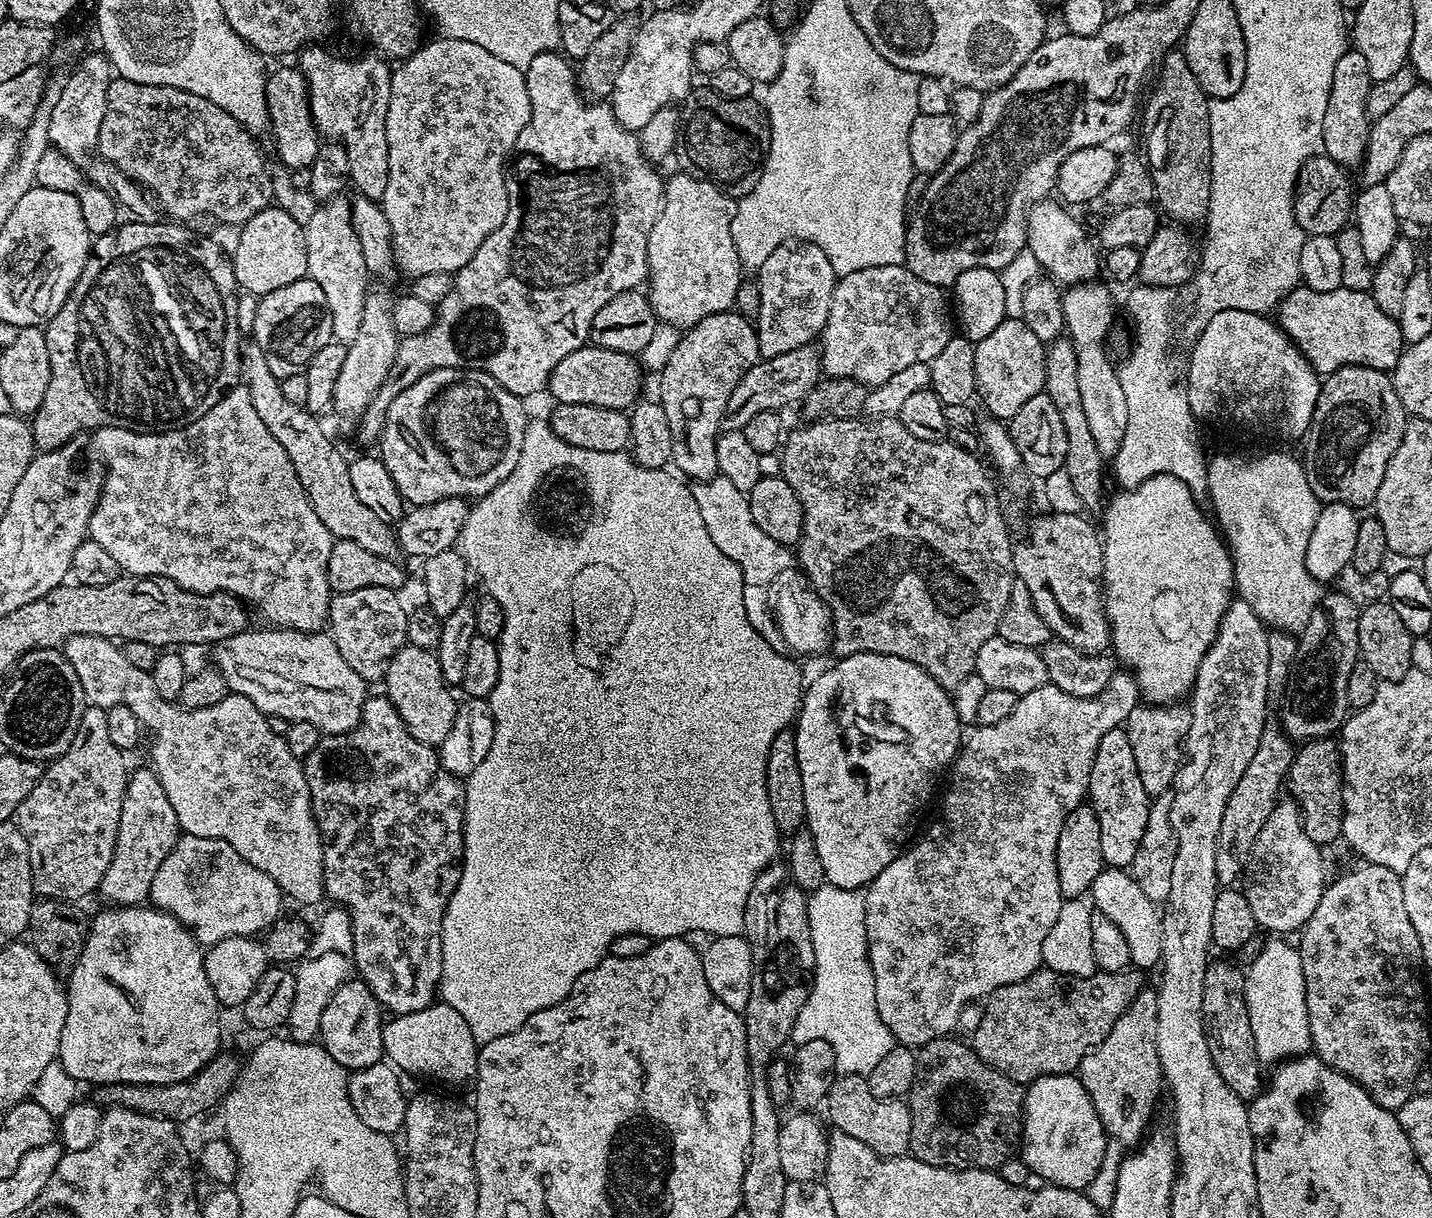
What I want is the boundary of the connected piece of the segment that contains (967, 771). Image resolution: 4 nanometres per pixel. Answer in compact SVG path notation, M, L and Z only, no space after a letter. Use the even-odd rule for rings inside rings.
M1128 670L1113 671L1112 681L1099 694L1090 698L1066 694L1049 682L1019 697L1014 706L1014 714L1002 718L1002 722L994 722L994 726L979 725L975 729L977 732L969 740L967 737L963 741L950 768L952 785L944 796L944 821L934 825L916 845L913 843L907 850L901 851L900 855L894 858L894 862L890 862L890 866L886 866L886 870L882 870L882 874L873 879L864 892L868 961L874 974L874 998L880 1020L892 1032L893 1041L904 1046L919 1046L947 1037L955 1033L952 1031L955 1030L964 1007L971 1000L983 1001L991 996L994 990L1025 980L1041 967L1042 942L1046 942L1046 934L1050 934L1050 926L1054 926L1055 920L1058 919L1058 910L1062 910L1066 899L1058 886L1056 865L1058 834L1062 834L1062 822L1066 822L1066 814L1070 814L1070 810L1085 803L1090 770L1094 766L1094 754L1098 754L1098 742L1102 742L1102 734L1110 734L1110 730L1121 727L1140 699L1136 677Z

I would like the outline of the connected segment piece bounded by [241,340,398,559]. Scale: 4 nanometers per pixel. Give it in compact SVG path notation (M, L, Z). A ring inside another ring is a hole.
M254 340L247 341L241 345L241 379L251 396L254 410L260 415L262 422L270 430L270 434L278 439L283 450L290 455L295 473L298 474L299 481L306 488L315 513L325 523L332 536L335 539L356 542L358 546L365 547L367 551L372 551L373 554L378 554L379 557L395 559L398 554L395 529L383 522L379 517L375 517L375 513L372 513L371 509L368 509L359 501L358 494L355 493L354 486L351 485L349 461L344 458L337 446L332 442L319 422L321 419L315 413L309 412L307 408L300 405L291 404L286 399L281 381L270 374L270 366L266 363L266 356L262 354L261 347Z

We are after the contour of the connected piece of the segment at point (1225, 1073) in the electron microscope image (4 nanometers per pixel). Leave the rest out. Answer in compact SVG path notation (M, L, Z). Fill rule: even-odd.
M1213 961L1206 970L1203 986L1203 1024L1207 1045L1210 1046L1210 1056L1218 1074L1221 1074L1226 1086L1229 1086L1234 1094L1238 1094L1240 1100L1250 1102L1258 1097L1264 1084L1263 1079L1260 1080L1262 1065L1257 1056L1249 1012L1246 1010L1245 973L1241 967L1229 962Z

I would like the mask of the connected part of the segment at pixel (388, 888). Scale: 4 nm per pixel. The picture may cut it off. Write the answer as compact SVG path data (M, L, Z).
M369 695L364 702L360 723L343 734L326 734L326 754L320 754L318 768L304 768L306 786L310 786L310 802L314 822L320 831L320 841L324 847L324 890L333 905L340 905L349 912L353 926L353 962L359 979L368 983L381 1009L390 1010L397 1016L412 1011L425 1010L438 996L442 976L442 942L440 931L444 925L444 915L450 898L460 881L460 870L464 863L464 785L459 776L450 774L440 765L439 751L433 745L418 742L402 722L398 710L388 700L387 695Z

